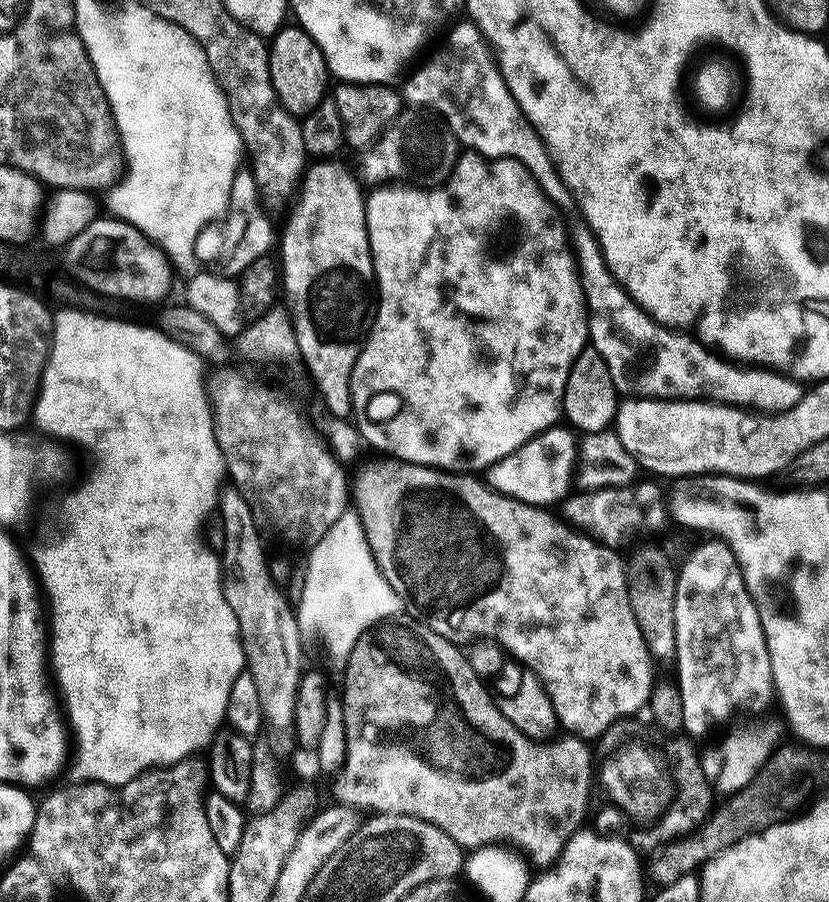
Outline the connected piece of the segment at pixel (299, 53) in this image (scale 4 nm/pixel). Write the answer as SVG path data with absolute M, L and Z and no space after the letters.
M299 26L288 27L281 27L280 31L271 37L268 50L270 78L280 105L293 116L303 118L307 112L314 110L314 106L318 106L318 102L326 98L330 88L330 73L326 58L314 38L310 38L310 34Z

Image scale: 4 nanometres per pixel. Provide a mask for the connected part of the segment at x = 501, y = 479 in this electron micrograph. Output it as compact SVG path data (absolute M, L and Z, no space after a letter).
M560 427L547 428L533 440L527 440L517 452L512 452L497 464L491 465L486 472L488 487L512 496L515 500L537 506L553 506L552 504L557 505L563 501L570 492L568 471L571 470L572 459L576 456L577 437L567 427L564 427L565 429Z

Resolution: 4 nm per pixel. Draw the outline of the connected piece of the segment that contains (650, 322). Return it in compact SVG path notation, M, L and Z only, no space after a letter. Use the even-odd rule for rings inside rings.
M579 227L571 229L570 246L580 273L584 303L588 306L590 344L600 351L602 358L606 358L617 393L628 398L643 397L665 402L699 399L708 402L720 396L717 404L731 404L733 400L740 400L737 408L754 410L756 392L768 392L768 400L776 400L776 396L772 396L772 388L776 388L776 392L792 392L792 396L780 396L776 404L788 404L788 400L799 402L796 390L801 385L792 388L795 380L784 384L787 379L785 375L780 380L756 380L756 376L740 376L740 371L732 372L735 363L721 358L713 349L701 344L695 335L681 334L652 319L608 271L608 264L592 229ZM732 380L736 380L736 384L732 384Z

